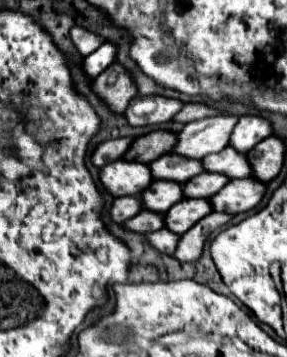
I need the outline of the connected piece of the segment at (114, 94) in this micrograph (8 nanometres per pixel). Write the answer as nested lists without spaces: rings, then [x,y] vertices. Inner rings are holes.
[[[112,63],[106,71],[102,71],[94,79],[92,89],[116,113],[124,113],[128,103],[138,95],[138,87],[136,87],[134,77],[120,63]]]

